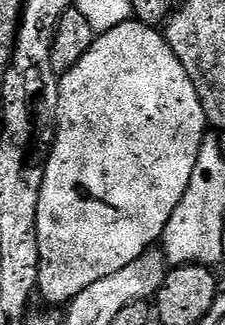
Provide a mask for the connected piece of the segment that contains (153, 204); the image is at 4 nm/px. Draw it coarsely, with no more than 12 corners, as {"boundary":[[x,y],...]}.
{"boundary":[[131,20],[58,83],[37,293],[161,239],[206,113]]}

